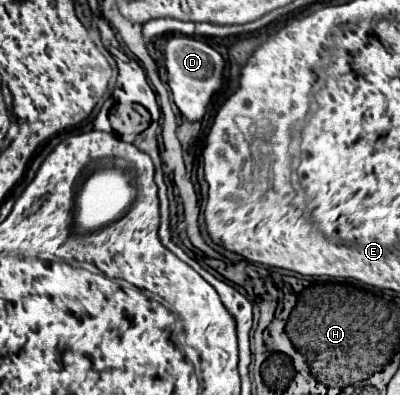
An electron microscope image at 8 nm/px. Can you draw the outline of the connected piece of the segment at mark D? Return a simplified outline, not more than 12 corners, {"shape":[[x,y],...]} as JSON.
{"shape":[[175,34],[164,56],[185,119],[199,121],[221,87],[223,57]]}

